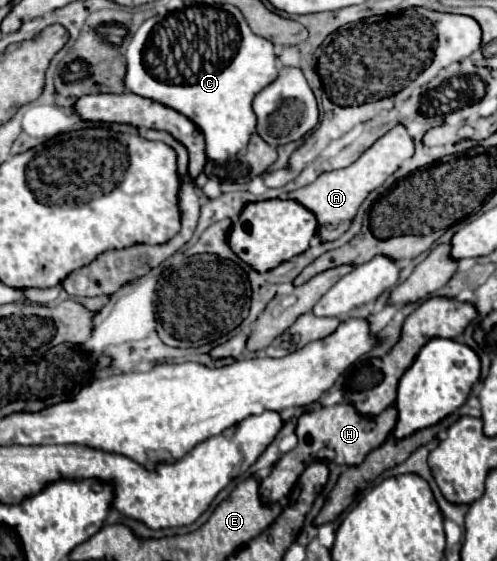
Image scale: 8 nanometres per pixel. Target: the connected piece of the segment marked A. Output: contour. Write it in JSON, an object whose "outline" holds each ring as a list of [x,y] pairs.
{"outline":[[[396,126],[386,136],[382,136],[376,144],[372,144],[354,164],[350,164],[348,168],[342,168],[342,170],[324,172],[312,184],[290,192],[290,198],[298,200],[300,204],[304,204],[308,210],[312,210],[316,214],[318,236],[322,240],[326,240],[326,242],[336,240],[350,228],[350,224],[352,224],[360,204],[366,200],[366,196],[372,190],[376,190],[378,186],[382,186],[384,180],[388,176],[392,176],[400,168],[400,164],[406,158],[410,158],[412,154],[414,154],[414,140],[410,138],[410,134],[406,132],[404,126]]]}

